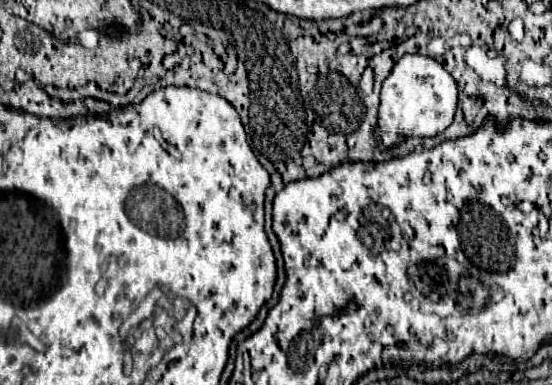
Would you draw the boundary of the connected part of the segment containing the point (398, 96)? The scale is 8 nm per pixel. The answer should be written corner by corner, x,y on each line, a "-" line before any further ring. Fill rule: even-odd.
421,54
403,56
381,90
381,108
379,108
379,126
377,140
383,146
395,146
403,136
437,136
441,134
455,116
457,110
457,86
451,74
433,58

